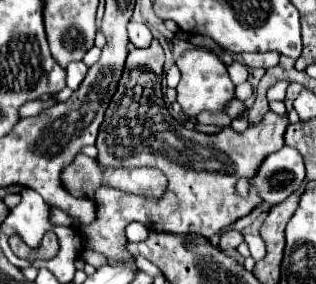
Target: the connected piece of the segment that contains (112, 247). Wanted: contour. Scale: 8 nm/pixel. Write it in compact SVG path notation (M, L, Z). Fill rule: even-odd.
M158 39L148 49L130 47L122 79L106 109L104 121L96 139L96 161L102 167L156 167L168 177L168 189L160 199L138 199L132 193L100 185L94 193L96 221L80 225L84 247L104 257L132 265L134 259L124 249L124 229L128 223L138 221L154 231L166 233L198 233L206 239L248 215L262 201L252 185L252 177L260 161L284 147L284 131L288 117L272 111L266 113L262 123L248 127L244 133L222 129L216 135L206 135L196 129L188 131L170 113L162 97L162 65L164 51ZM238 179L248 179L250 189L246 197L236 193Z

